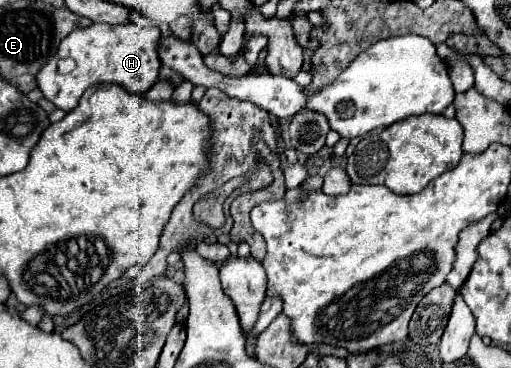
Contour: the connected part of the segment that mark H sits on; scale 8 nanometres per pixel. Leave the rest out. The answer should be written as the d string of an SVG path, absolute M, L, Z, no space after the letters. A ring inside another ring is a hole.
M92 23L86 29L76 29L60 43L56 57L38 73L38 87L48 101L64 111L72 111L82 93L96 83L118 83L130 93L142 95L158 79L162 65L158 57L160 41L162 33L158 27L138 29L132 23L116 27Z

